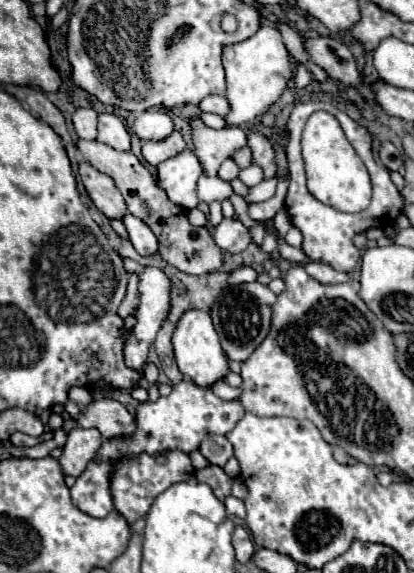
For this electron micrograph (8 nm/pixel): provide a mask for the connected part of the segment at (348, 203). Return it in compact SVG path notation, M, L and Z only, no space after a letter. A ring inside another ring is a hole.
M316 111L308 119L302 133L302 157L306 167L308 189L316 199L344 213L364 211L370 205L370 197L372 197L372 185L366 167L352 151L354 149L348 145L348 139L334 115Z

